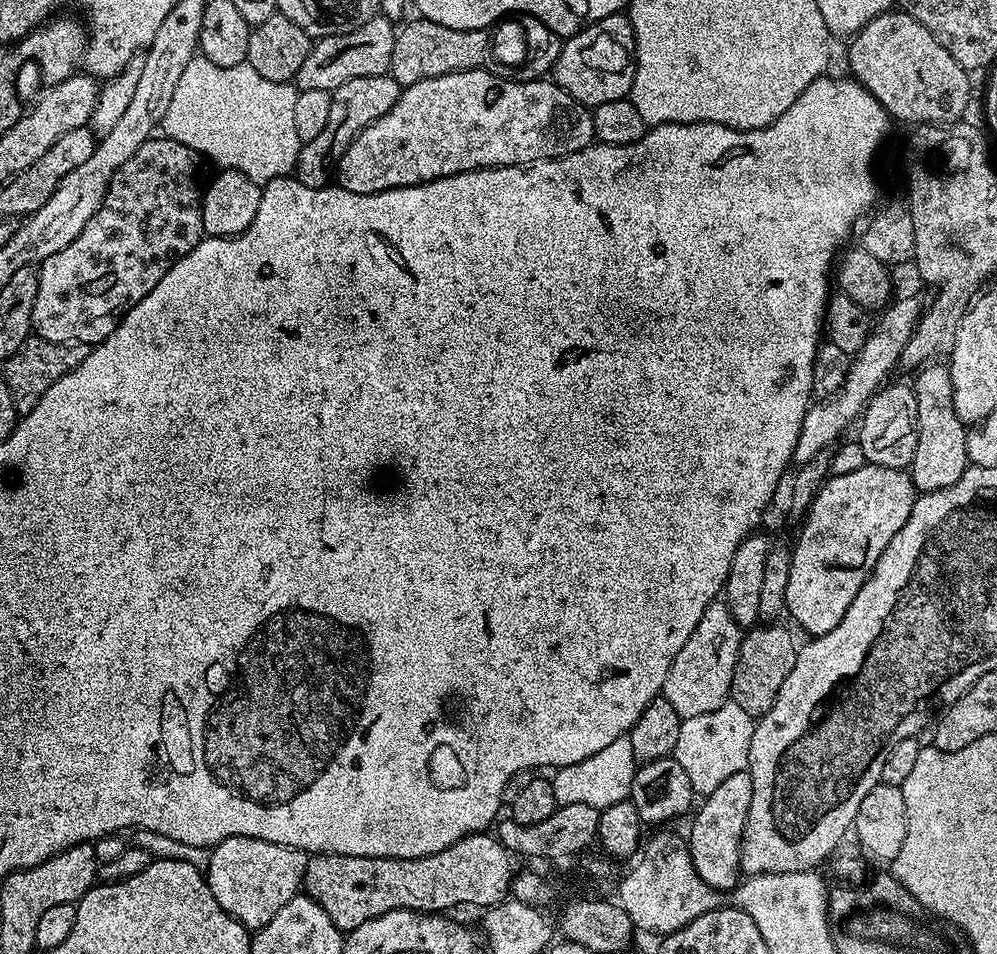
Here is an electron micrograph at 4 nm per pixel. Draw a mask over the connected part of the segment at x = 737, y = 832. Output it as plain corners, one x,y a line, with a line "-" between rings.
747,770
730,774
718,790
703,797
704,805
701,808
699,805
691,817
692,829
686,832
686,839
694,870
698,870
702,882
718,892
731,893
741,879
740,843
744,837
746,818
750,814
750,798
754,798
752,775

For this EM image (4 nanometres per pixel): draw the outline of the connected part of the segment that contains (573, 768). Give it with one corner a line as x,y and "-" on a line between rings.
619,736
605,749
598,750
598,754
590,754
590,758
582,758
582,762
555,769
551,782
556,803
585,804
601,810
616,805
631,795
637,767
638,762
634,758
634,750
628,736

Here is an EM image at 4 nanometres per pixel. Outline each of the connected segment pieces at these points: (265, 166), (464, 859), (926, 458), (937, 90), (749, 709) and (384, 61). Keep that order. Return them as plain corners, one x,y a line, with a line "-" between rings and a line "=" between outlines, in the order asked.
197,54
186,66
171,95
162,132
167,139
190,146
190,150
197,152
205,161
213,160
217,169
233,168
263,186
295,169
301,146
298,130
294,127
296,94
297,89
291,83
270,82
270,78
262,78
262,74
246,62
223,68
=
476,832
472,836
462,838
458,842
454,842
454,846
446,846
446,850
438,850
438,854
430,854
422,858
382,858
381,856
343,856
342,854
334,854
333,852
322,852
313,855
306,866
306,874
304,875
303,891
314,902
318,902
318,906
322,906
322,910
326,910
326,914
330,914
330,922
334,922
334,926
341,932
347,934
352,932
358,926
362,926
362,922
370,922
374,918
378,918
382,914
386,914
390,910
410,910
411,912
431,912
433,914
444,914
449,910
447,908
456,908
459,904
477,904
480,910
487,910
491,906
500,904
509,899
510,889
514,875
514,867
512,868
513,857
504,847
500,845
500,841
495,835
488,832
=
933,362
915,373
914,387
916,401
918,402
918,446
914,450
914,458
910,465
912,484
917,493
933,492
934,490
946,490
946,486
954,486
958,478
970,467
966,454
966,442
968,432
966,426
958,418
954,410
954,398
952,397
952,383
947,367
943,363
=
902,10
883,12
878,18
851,37
848,68
851,79
857,80
896,121
921,124
946,124
959,121
972,96
969,73
910,14
=
763,624
743,633
730,693
731,703
742,706
742,710
754,718
764,716
774,706
774,698
778,698
778,690
782,690
782,682
786,682
786,674
794,670
798,651
797,641
792,641
791,634
782,625
=
377,14
366,26
358,26
346,34
321,36
313,43
310,54
306,54
306,62
302,62
302,70
298,70
294,81
299,91
326,90
334,91
342,82
350,82
350,78
370,78
386,76
391,73
390,58
394,58
394,42
397,29
393,21
383,14

